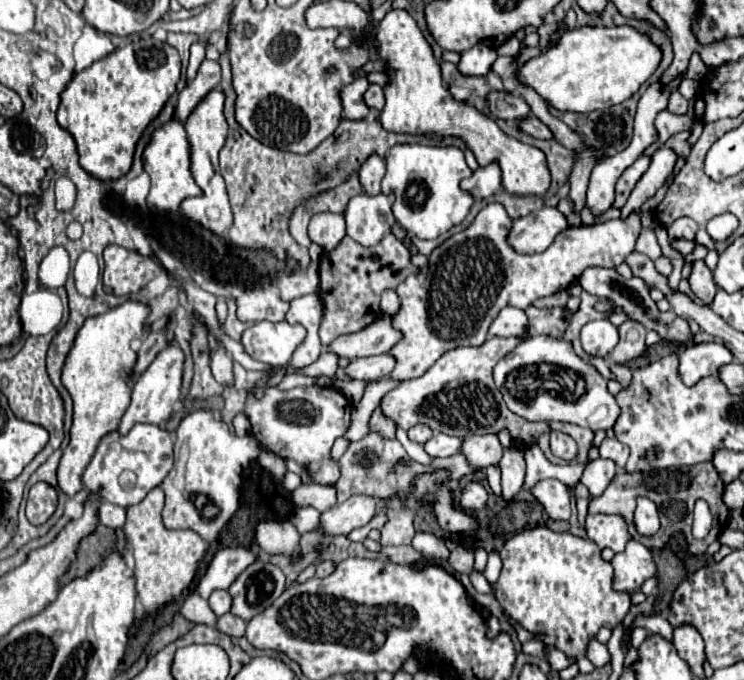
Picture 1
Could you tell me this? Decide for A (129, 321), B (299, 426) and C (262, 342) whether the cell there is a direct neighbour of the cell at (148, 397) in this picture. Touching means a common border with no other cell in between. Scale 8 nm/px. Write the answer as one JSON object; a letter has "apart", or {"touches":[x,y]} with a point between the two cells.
{"A":{"touches":[128,406]},"B":"apart","C":"apart"}

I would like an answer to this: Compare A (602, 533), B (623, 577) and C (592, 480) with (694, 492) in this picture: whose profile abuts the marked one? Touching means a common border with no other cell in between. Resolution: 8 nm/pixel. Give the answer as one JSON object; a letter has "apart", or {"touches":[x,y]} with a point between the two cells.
{"A":{"touches":[616,513]},"B":{"touches":[641,542]},"C":{"touches":[607,485]}}

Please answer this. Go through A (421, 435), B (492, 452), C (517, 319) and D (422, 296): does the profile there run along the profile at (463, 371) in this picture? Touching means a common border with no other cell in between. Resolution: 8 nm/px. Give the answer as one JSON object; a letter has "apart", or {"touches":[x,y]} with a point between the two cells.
{"A":{"touches":[421,422]},"B":{"touches":[480,434]},"C":{"touches":[506,336]},"D":{"touches":[441,356]}}

